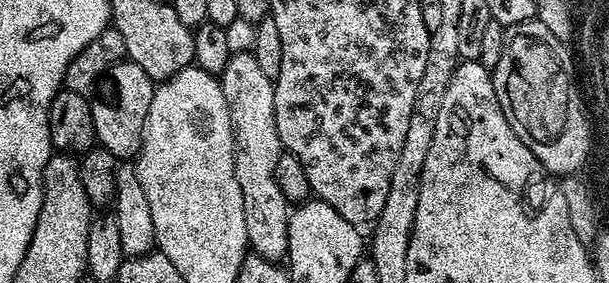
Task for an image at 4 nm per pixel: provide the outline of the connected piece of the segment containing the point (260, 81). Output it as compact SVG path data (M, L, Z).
M254 53L232 54L221 75L225 100L229 104L231 127L235 133L235 171L241 196L245 200L245 232L247 245L254 253L270 262L287 257L289 204L277 188L277 160L285 153L277 136L275 115L275 83L257 65Z

